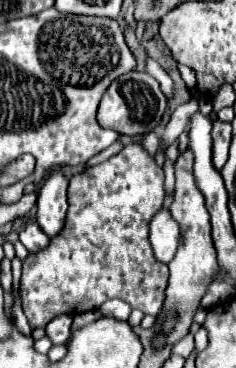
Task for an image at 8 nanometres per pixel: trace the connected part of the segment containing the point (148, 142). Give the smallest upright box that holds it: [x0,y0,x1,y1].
[141,132,159,156]

